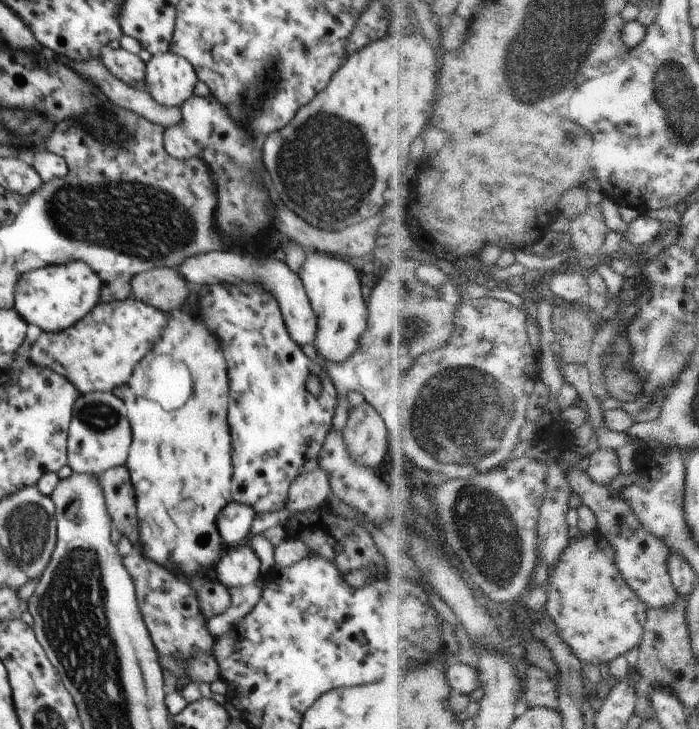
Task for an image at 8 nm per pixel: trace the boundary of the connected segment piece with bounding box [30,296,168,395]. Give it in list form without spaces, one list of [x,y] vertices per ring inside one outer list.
[[[131,296],[116,302],[100,302],[74,326],[60,332],[42,332],[32,345],[30,360],[67,378],[80,395],[98,390],[110,392],[126,384],[130,370],[156,346],[166,326],[165,313]]]

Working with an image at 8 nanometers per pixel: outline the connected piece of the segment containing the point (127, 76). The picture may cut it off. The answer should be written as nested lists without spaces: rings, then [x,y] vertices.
[[[111,47],[103,48],[100,60],[102,64],[108,68],[108,72],[118,78],[120,82],[124,82],[130,88],[146,91],[145,81],[145,62],[133,53],[125,49]]]

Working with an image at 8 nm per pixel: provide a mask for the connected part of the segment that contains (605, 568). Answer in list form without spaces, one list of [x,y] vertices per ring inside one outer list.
[[[600,530],[578,537],[573,533],[556,570],[550,570],[546,608],[560,628],[560,636],[588,664],[612,662],[641,646],[647,634],[649,606],[628,584],[617,564],[618,548]]]

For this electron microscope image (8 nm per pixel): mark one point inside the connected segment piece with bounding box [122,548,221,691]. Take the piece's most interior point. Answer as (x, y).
(170, 609)

